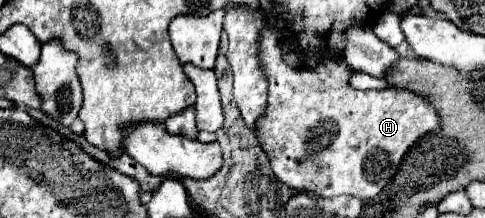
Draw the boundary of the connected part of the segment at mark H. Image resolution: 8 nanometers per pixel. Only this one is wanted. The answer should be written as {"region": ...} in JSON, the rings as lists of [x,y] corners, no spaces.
{"region":[[[266,26],[260,32],[258,60],[264,78],[268,80],[268,104],[256,124],[258,144],[266,152],[274,174],[298,192],[308,192],[322,198],[350,194],[360,200],[370,200],[378,196],[382,188],[396,176],[398,164],[406,150],[420,136],[438,128],[438,114],[432,104],[408,90],[352,88],[348,82],[354,70],[344,62],[344,58],[324,58],[316,70],[290,68],[282,60],[280,34],[272,26]]]}

